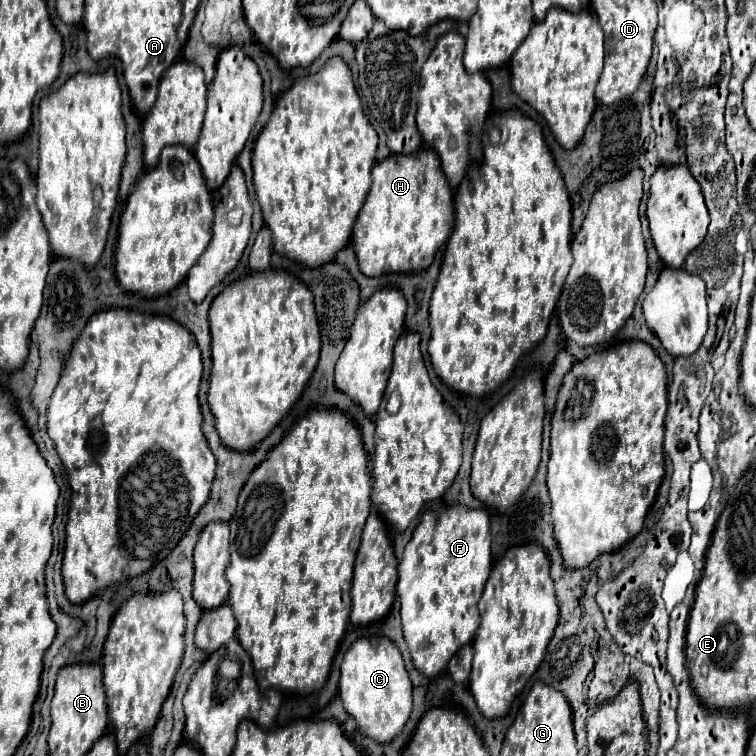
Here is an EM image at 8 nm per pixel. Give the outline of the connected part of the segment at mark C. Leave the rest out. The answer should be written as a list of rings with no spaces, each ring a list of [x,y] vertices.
[[[386,636],[358,638],[344,654],[340,672],[338,692],[346,712],[356,718],[360,732],[382,744],[398,736],[412,712],[412,684],[398,646]]]

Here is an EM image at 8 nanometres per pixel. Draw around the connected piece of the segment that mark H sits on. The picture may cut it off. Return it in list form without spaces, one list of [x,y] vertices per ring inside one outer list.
[[[422,146],[420,152],[412,156],[390,154],[374,164],[372,186],[354,224],[352,244],[358,266],[366,276],[426,270],[434,254],[446,244],[452,226],[452,188],[436,152]]]

